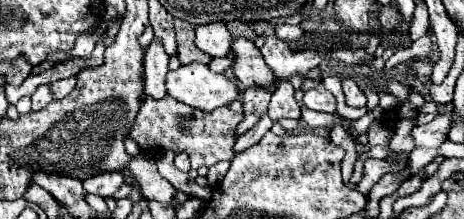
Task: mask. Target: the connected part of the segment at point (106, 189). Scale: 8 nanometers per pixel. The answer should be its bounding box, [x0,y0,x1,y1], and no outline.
[83,173,123,197]

